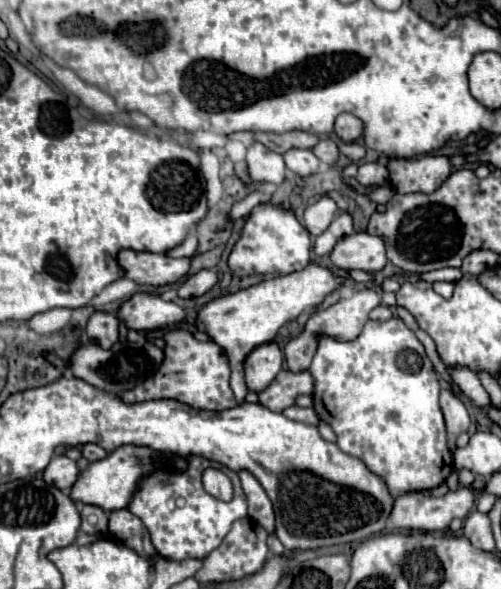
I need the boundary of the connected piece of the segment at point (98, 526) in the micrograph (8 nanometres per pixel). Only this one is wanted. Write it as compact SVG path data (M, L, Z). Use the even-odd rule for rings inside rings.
M82 506L80 518L82 518L80 532L96 534L96 536L106 536L108 534L108 516L106 516L106 512L102 508Z

